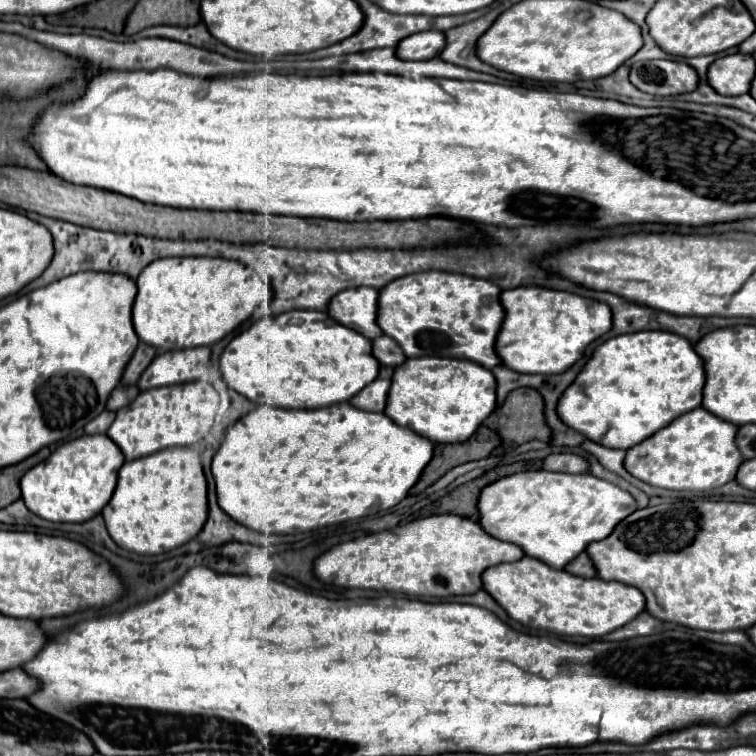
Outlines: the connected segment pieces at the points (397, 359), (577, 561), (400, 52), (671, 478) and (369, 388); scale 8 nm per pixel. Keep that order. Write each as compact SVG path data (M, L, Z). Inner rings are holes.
M379 336L373 340L373 356L383 366L399 366L405 360L405 354L399 348L399 344L387 336Z
M581 552L577 558L573 558L565 570L569 574L575 574L575 576L581 576L581 578L593 578L595 576L595 568L593 568L593 562L589 560L589 556L585 552Z
M437 30L417 32L415 36L407 36L407 40L401 40L395 48L397 58L401 60L431 60L439 56L445 44L445 34Z
M695 408L629 448L623 462L625 470L635 478L665 490L713 490L733 480L739 464L743 462L743 456L739 456L735 448L735 428L737 426L707 414L707 410Z
M377 378L371 384L367 384L361 392L357 392L349 402L355 408L361 410L369 410L369 412L383 412L385 410L385 402L387 402L387 392L389 392L389 380Z

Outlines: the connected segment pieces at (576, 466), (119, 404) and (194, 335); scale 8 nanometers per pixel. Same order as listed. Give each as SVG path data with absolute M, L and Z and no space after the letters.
M549 454L545 460L543 460L543 468L545 470L551 470L551 472L571 472L571 474L577 474L577 472L587 472L587 462L585 458L577 456L577 454Z
M117 386L115 392L111 392L111 396L109 396L109 400L107 400L107 410L119 410L119 408L123 408L127 402L129 402L129 398L127 398L127 388L125 388L125 386Z
M159 258L151 262L137 276L137 296L133 302L133 326L145 344L159 350L183 350L195 346L211 346L223 336L233 332L243 320L247 320L263 298L271 294L267 282L263 282L251 268L225 258Z

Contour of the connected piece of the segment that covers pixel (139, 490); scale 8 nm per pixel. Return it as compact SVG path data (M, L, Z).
M165 448L151 456L125 462L119 470L119 482L113 498L103 508L103 520L109 536L117 546L137 554L161 554L193 540L207 520L207 482L199 462L199 454L193 448Z

